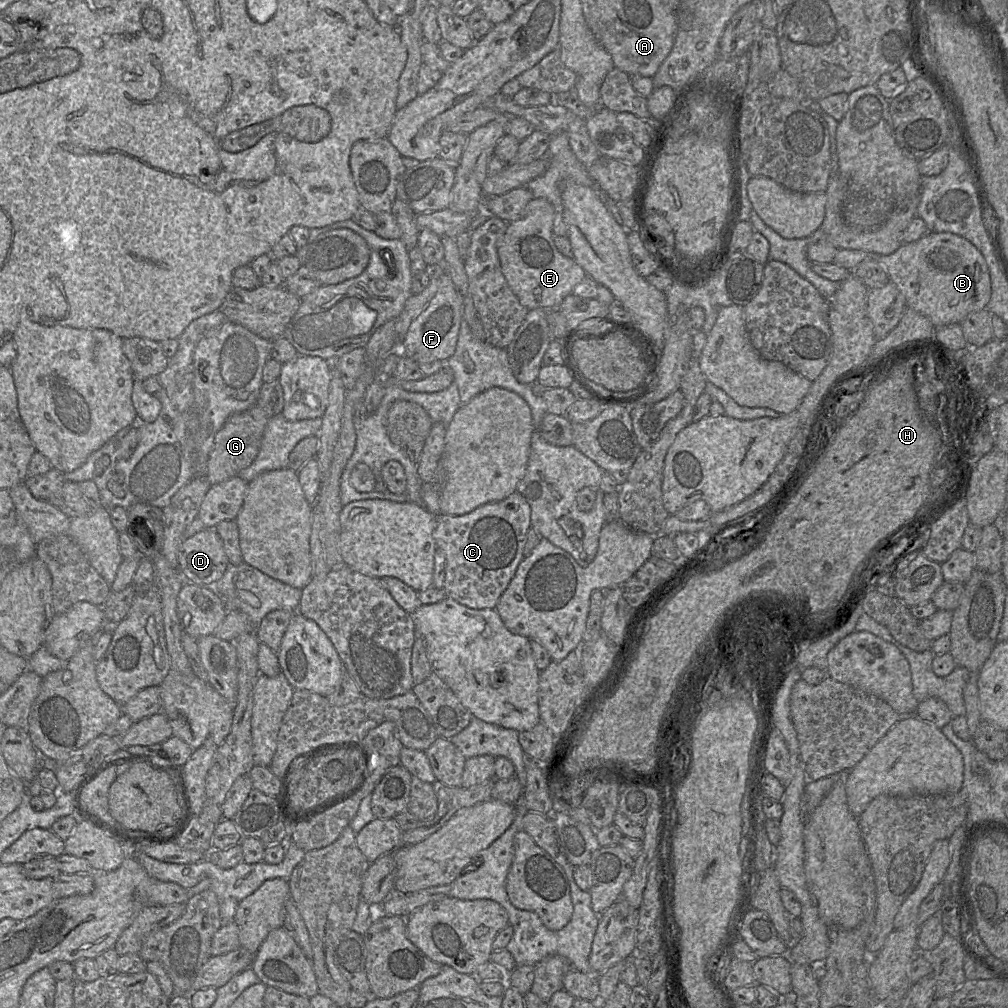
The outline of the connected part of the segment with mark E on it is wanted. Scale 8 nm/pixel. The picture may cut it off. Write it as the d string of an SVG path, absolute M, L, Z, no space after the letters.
M545 198L532 199L525 207L519 220L508 222L504 235L497 243L501 271L519 302L529 310L554 310L573 293L576 285L588 277L574 259L564 256L554 245L553 224L556 214L554 206Z

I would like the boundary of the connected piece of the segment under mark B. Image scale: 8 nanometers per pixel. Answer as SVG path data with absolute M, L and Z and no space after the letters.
M927 232L889 255L838 249L833 263L853 271L864 260L879 263L905 297L906 306L928 317L934 326L960 323L968 314L986 308L990 300L991 281L985 259L970 241L950 232Z

